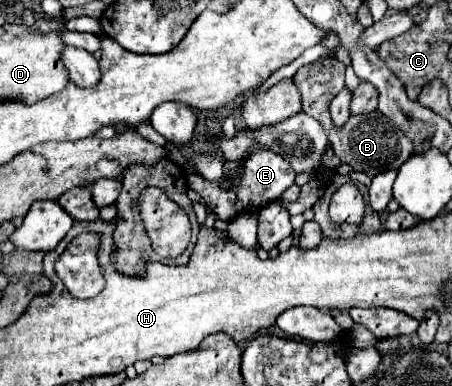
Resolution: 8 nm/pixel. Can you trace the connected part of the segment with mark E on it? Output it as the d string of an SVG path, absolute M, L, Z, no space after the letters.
M256 150L250 156L246 156L242 162L244 162L244 172L234 180L226 178L226 182L222 186L208 182L200 174L188 176L190 188L194 188L202 196L202 202L220 220L230 220L230 218L238 216L240 212L260 212L270 202L278 200L282 196L282 192L294 184L296 174L294 174L292 166L288 164L286 158L280 158L280 154L276 154L272 150Z

